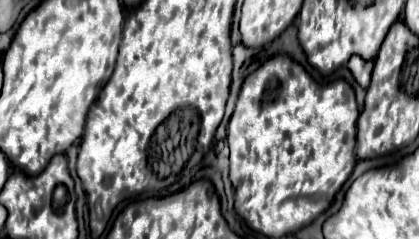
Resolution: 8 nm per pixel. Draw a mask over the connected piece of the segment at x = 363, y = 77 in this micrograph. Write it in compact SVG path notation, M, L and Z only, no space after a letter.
M354 56L354 58L348 60L348 68L350 68L350 72L354 74L356 82L358 82L362 88L368 88L368 84L370 84L370 74L372 74L372 68L374 68L374 62Z

